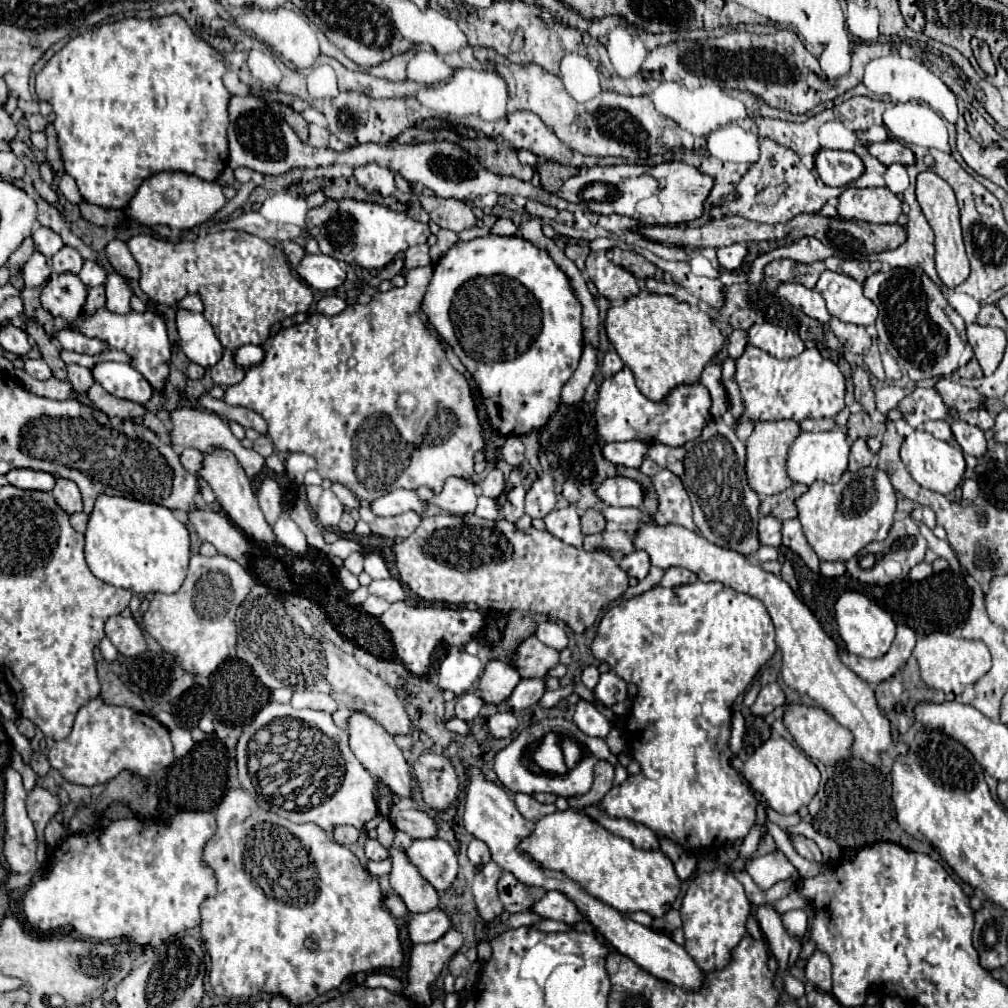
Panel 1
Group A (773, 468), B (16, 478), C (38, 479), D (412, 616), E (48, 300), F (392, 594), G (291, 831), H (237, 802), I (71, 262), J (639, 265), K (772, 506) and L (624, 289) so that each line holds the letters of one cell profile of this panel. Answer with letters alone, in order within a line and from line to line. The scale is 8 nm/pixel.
A
B C
D
E
F
G H
I
J
K
L

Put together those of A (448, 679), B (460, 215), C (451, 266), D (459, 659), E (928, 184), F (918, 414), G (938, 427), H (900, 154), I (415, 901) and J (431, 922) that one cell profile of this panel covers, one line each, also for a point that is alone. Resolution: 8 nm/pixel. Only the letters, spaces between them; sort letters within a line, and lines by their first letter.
A D
B
C
E
F
G
H
I
J

